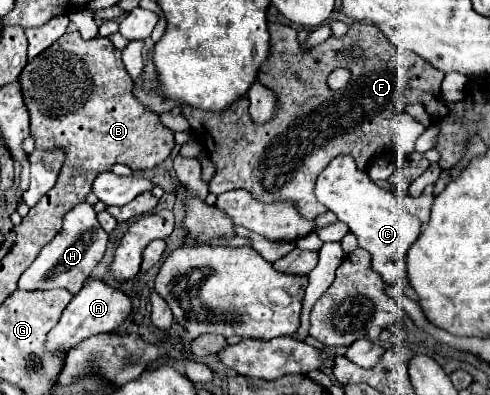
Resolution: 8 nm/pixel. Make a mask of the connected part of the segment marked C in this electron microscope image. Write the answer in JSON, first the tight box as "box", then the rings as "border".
{"box":[314,156,420,284],"border":[[[336,156],[318,174],[314,194],[320,204],[348,224],[350,232],[358,238],[358,246],[370,252],[372,270],[382,276],[386,284],[406,282],[406,254],[420,236],[420,222],[398,206],[398,196],[392,190],[376,186],[366,172],[358,170],[352,156]]]}

